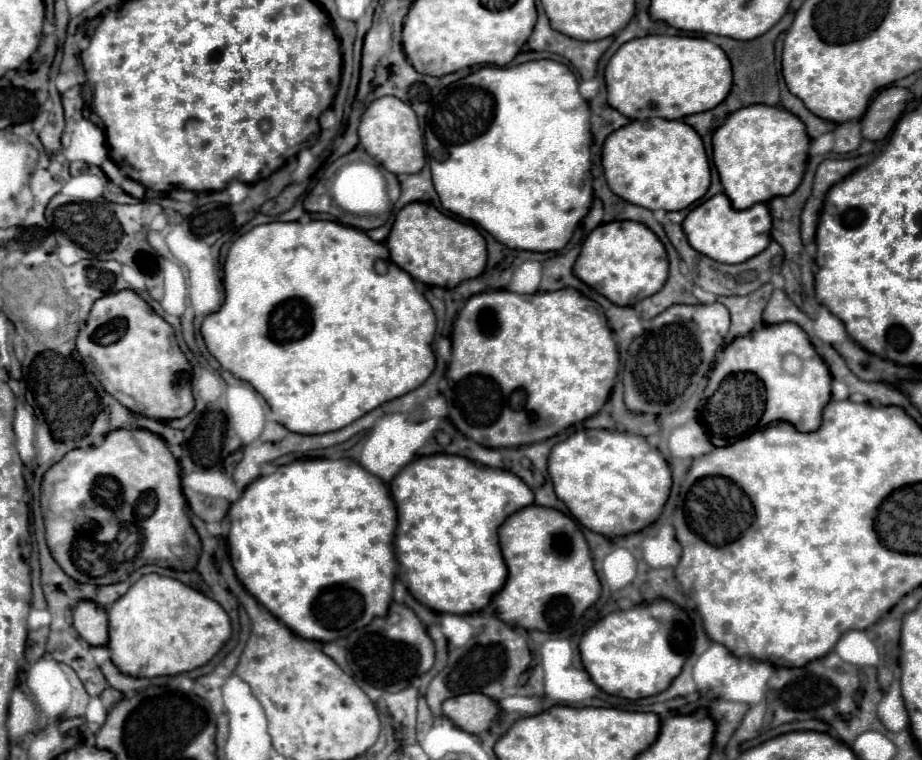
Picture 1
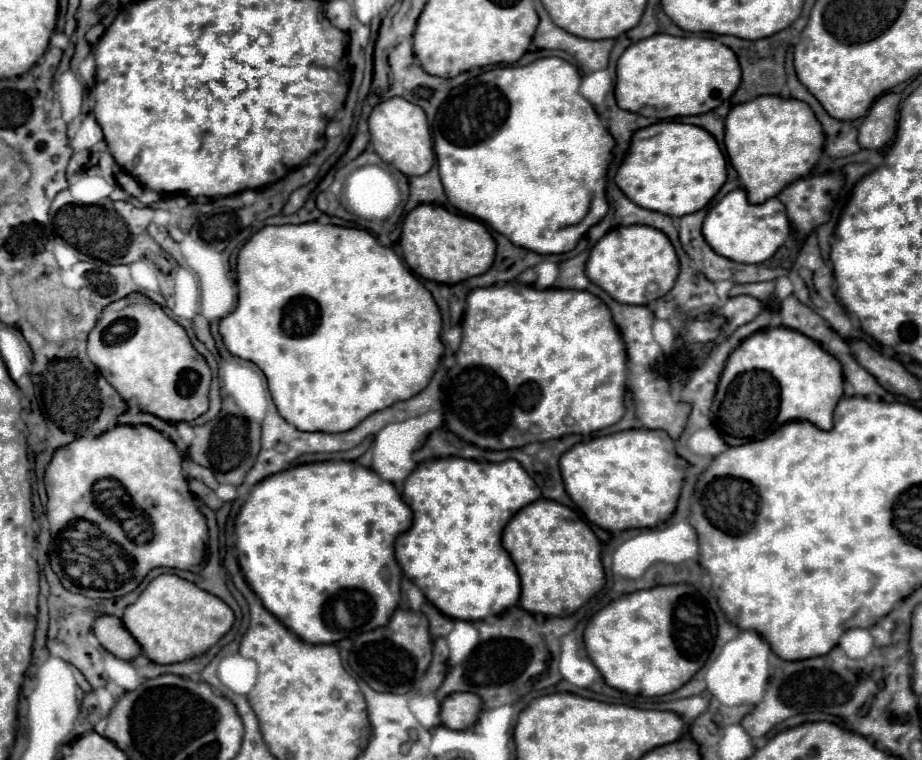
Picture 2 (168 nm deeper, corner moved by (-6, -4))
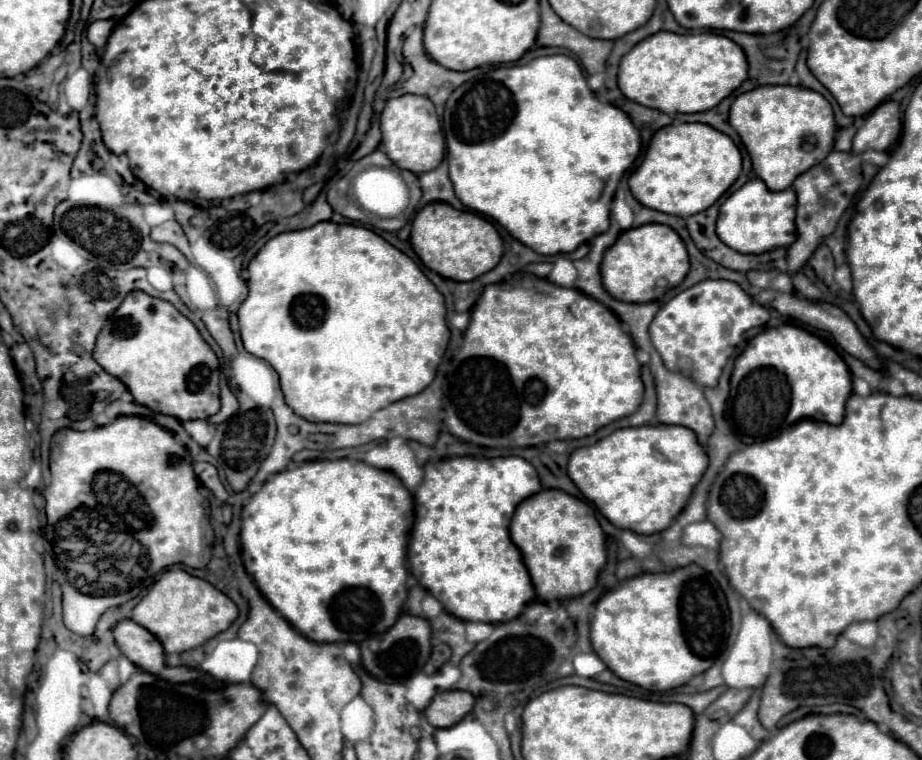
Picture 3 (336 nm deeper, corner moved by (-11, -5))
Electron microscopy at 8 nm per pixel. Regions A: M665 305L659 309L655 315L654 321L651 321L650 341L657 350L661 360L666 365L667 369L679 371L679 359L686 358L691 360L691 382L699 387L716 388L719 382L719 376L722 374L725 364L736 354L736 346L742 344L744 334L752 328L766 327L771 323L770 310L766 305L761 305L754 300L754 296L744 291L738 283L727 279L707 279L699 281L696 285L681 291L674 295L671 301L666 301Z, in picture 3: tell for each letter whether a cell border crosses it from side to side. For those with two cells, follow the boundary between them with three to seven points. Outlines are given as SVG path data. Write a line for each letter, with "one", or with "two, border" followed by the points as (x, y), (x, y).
A: one

